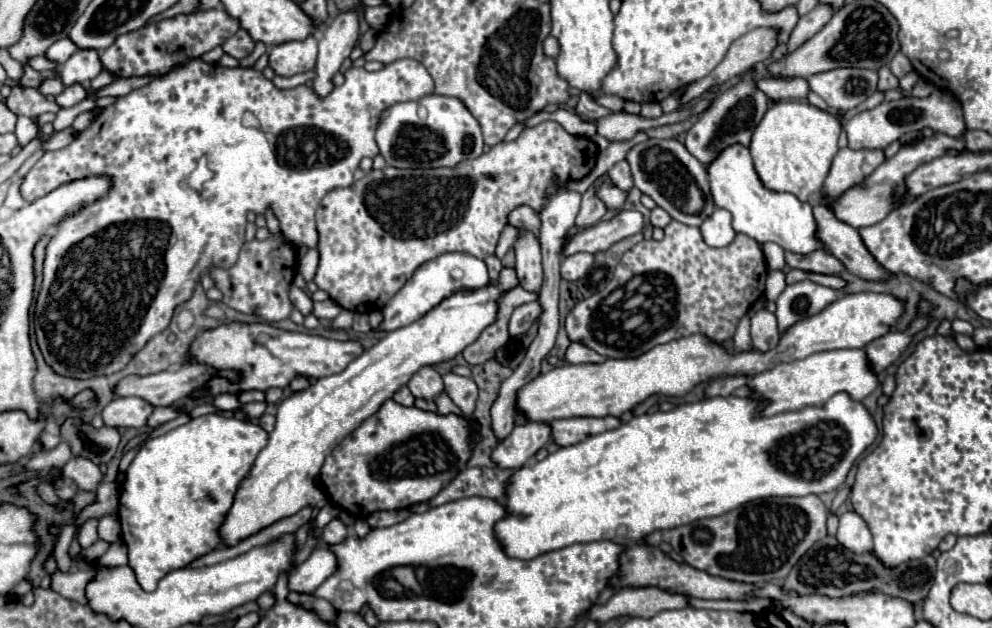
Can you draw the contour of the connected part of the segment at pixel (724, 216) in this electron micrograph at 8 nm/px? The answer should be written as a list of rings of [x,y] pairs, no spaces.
[[[716,208],[714,214],[708,220],[704,220],[700,230],[702,230],[704,242],[708,246],[714,246],[714,248],[728,246],[734,240],[734,236],[736,236],[736,232],[732,228],[730,212],[728,210],[720,210],[720,208]]]

